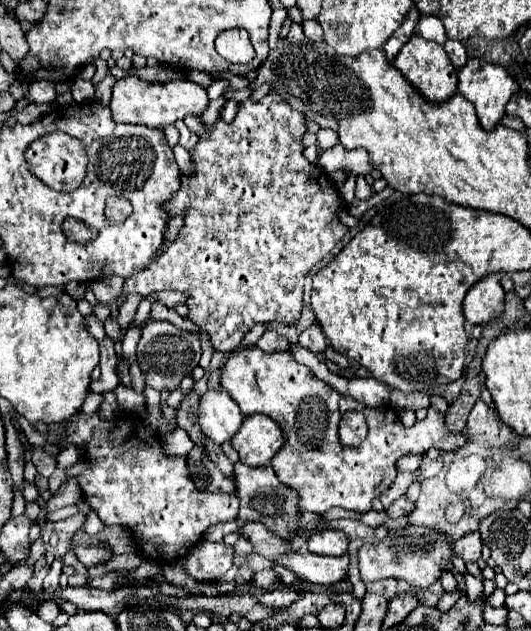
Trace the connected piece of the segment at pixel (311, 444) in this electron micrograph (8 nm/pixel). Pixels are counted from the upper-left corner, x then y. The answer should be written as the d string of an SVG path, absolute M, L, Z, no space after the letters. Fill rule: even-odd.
M253 346L231 354L221 370L221 388L239 404L245 416L267 414L281 426L285 446L271 460L271 466L285 486L299 492L299 508L307 512L325 514L333 506L367 512L371 510L371 500L393 484L397 476L395 462L403 454L423 454L429 448L451 452L467 440L465 432L457 436L449 434L443 424L445 416L433 406L429 408L425 420L405 428L391 406L385 406L383 412L339 394L329 384L321 382L307 366L299 364L291 350L265 354ZM347 410L363 412L369 424L367 438L355 448L343 448L337 436L339 420Z

